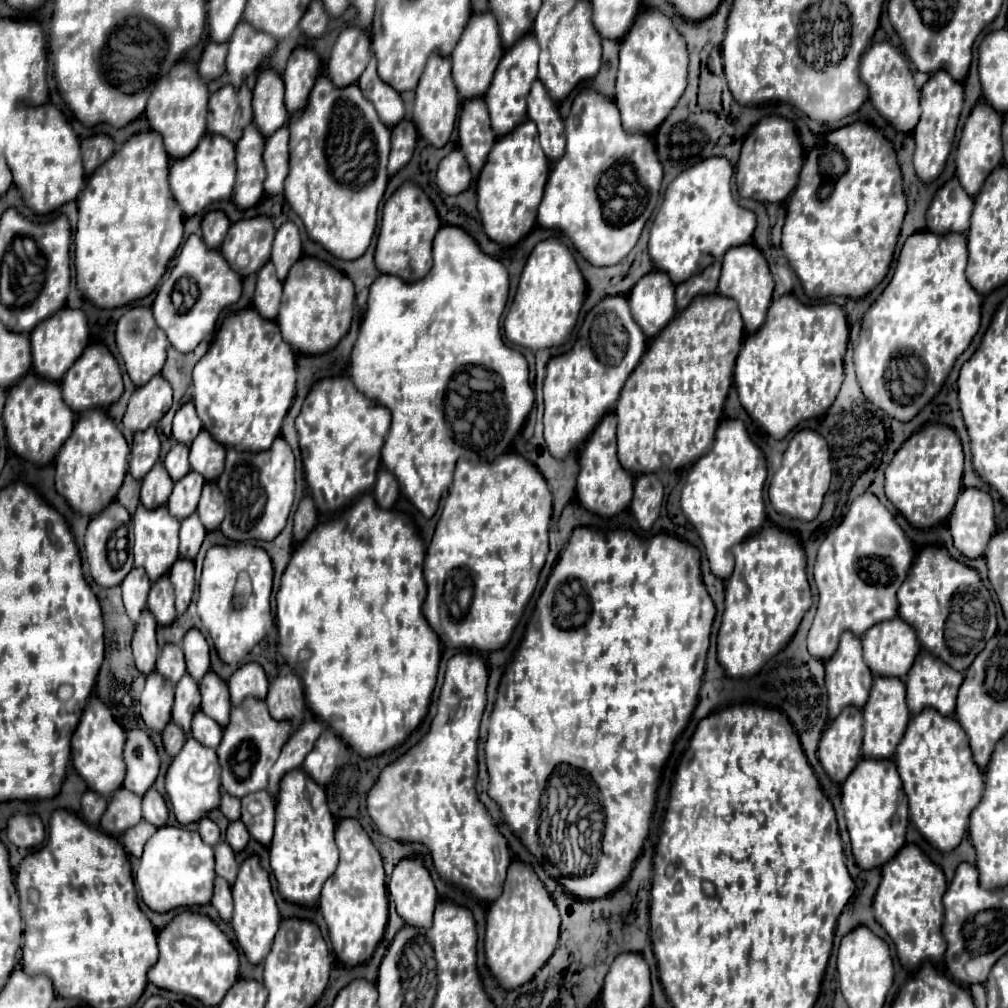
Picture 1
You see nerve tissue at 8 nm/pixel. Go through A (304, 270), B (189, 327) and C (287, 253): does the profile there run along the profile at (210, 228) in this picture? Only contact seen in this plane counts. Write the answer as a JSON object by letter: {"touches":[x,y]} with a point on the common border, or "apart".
{"A":"apart","B":{"touches":[208,245]},"C":"apart"}

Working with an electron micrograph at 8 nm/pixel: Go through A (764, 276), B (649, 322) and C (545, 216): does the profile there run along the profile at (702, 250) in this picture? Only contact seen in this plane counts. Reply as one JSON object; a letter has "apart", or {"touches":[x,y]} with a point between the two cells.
{"A":{"touches":[734,245]},"B":{"touches":[667,274]},"C":{"touches":[656,208]}}

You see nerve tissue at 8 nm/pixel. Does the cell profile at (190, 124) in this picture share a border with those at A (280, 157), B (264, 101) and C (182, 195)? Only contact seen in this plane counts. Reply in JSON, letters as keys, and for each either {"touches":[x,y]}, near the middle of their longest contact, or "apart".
{"A":"apart","B":"apart","C":{"touches":[191,151]}}

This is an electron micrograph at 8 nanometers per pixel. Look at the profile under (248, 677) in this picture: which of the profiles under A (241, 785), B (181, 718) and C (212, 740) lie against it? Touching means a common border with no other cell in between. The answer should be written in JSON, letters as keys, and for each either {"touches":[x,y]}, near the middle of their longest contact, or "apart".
{"A":{"touches":[246,698]},"B":"apart","C":"apart"}

